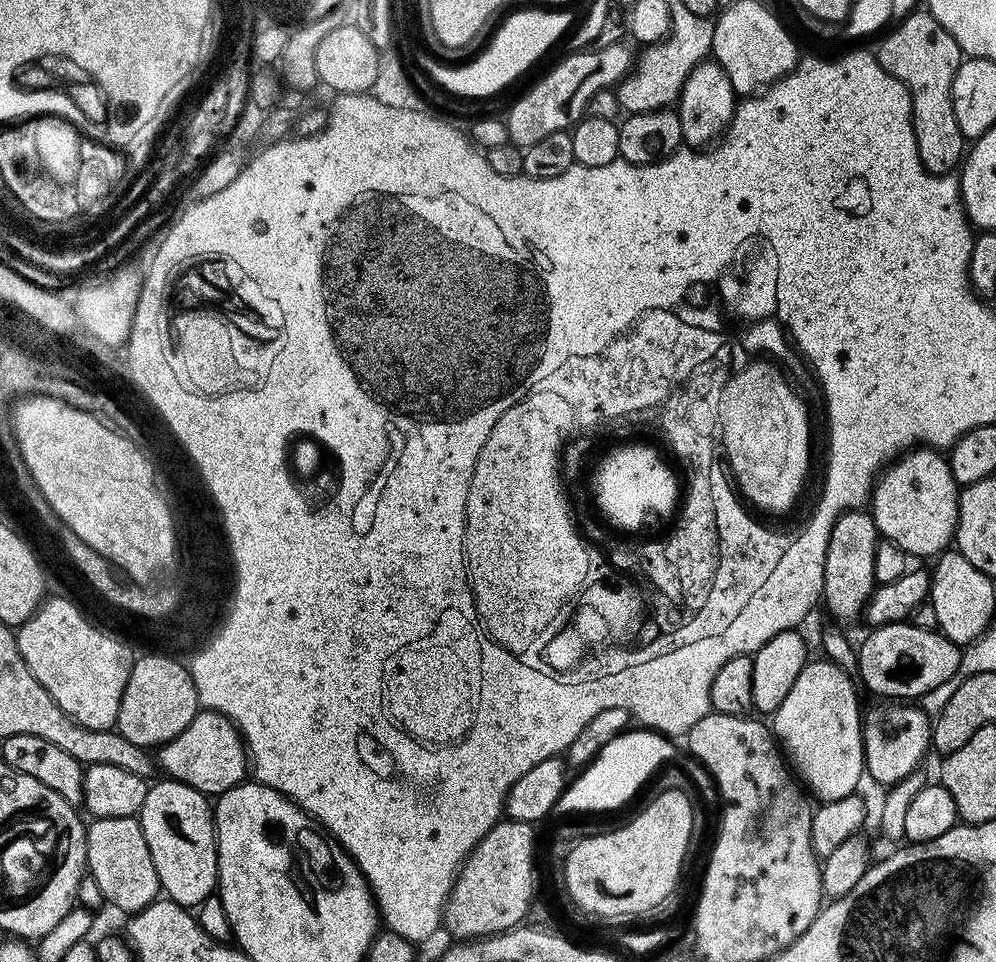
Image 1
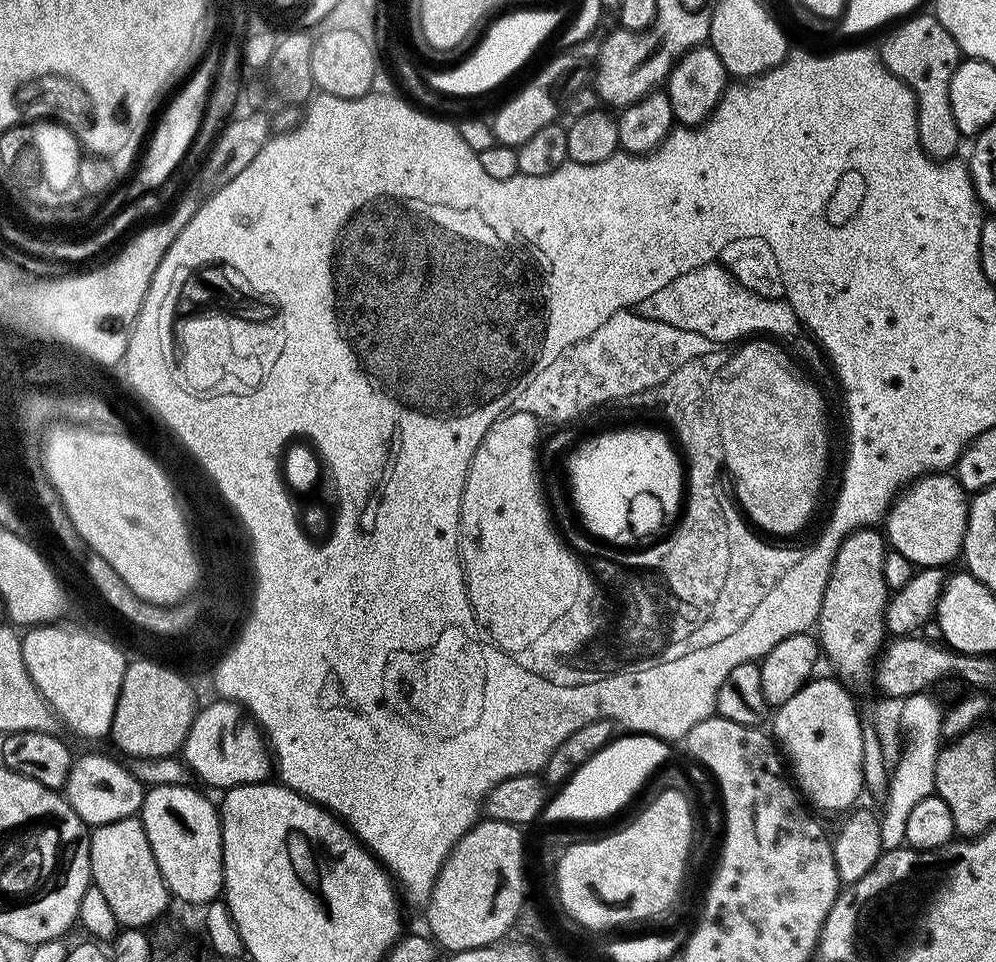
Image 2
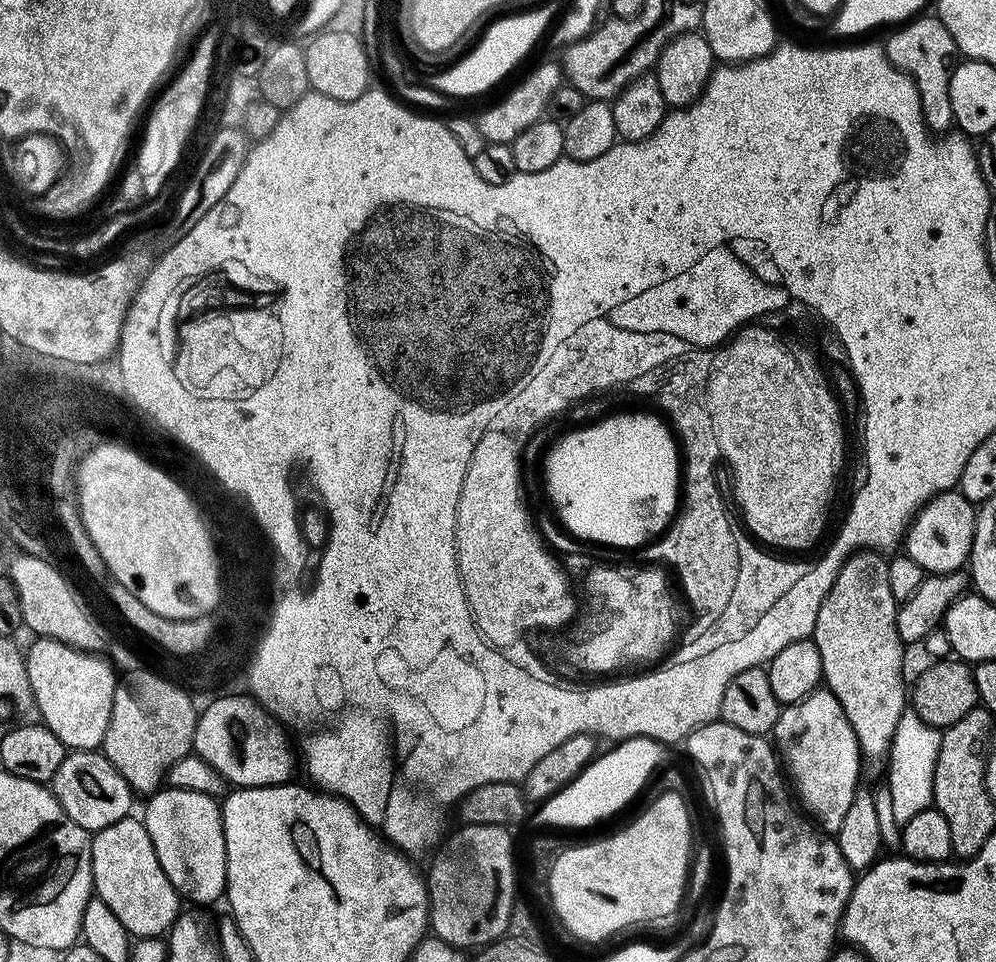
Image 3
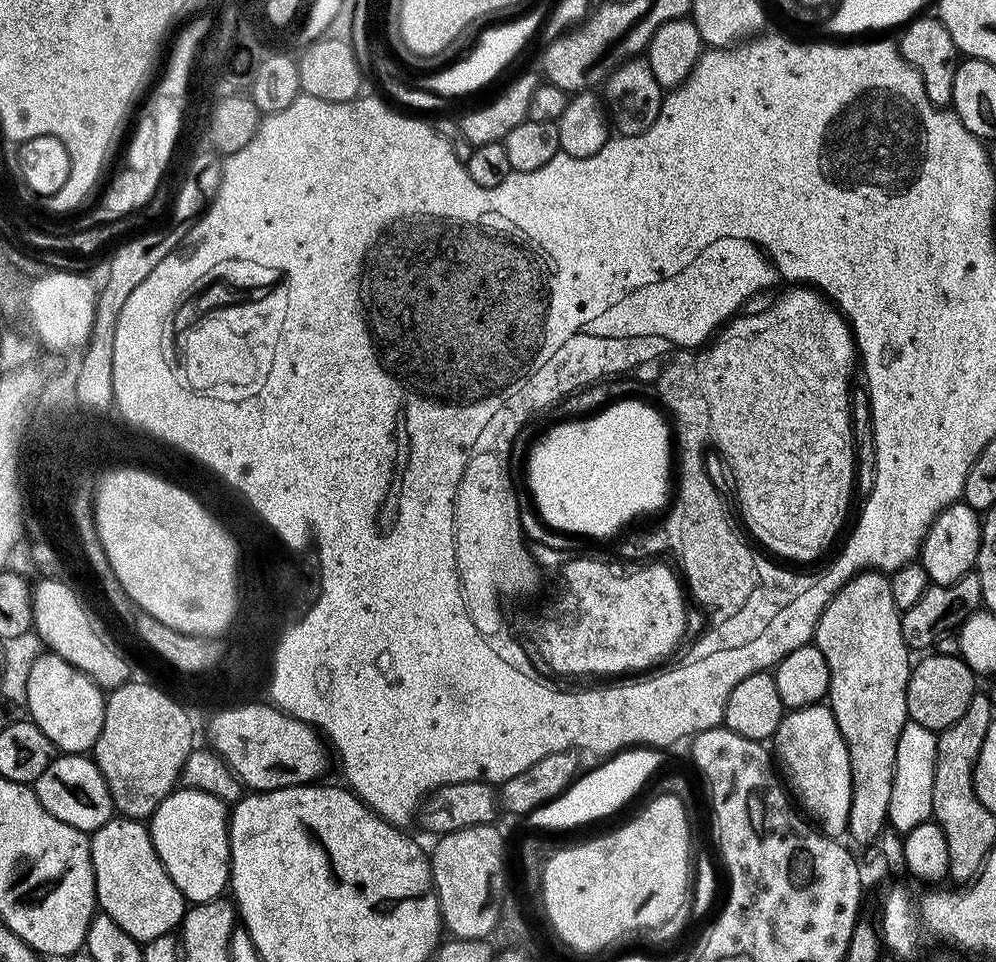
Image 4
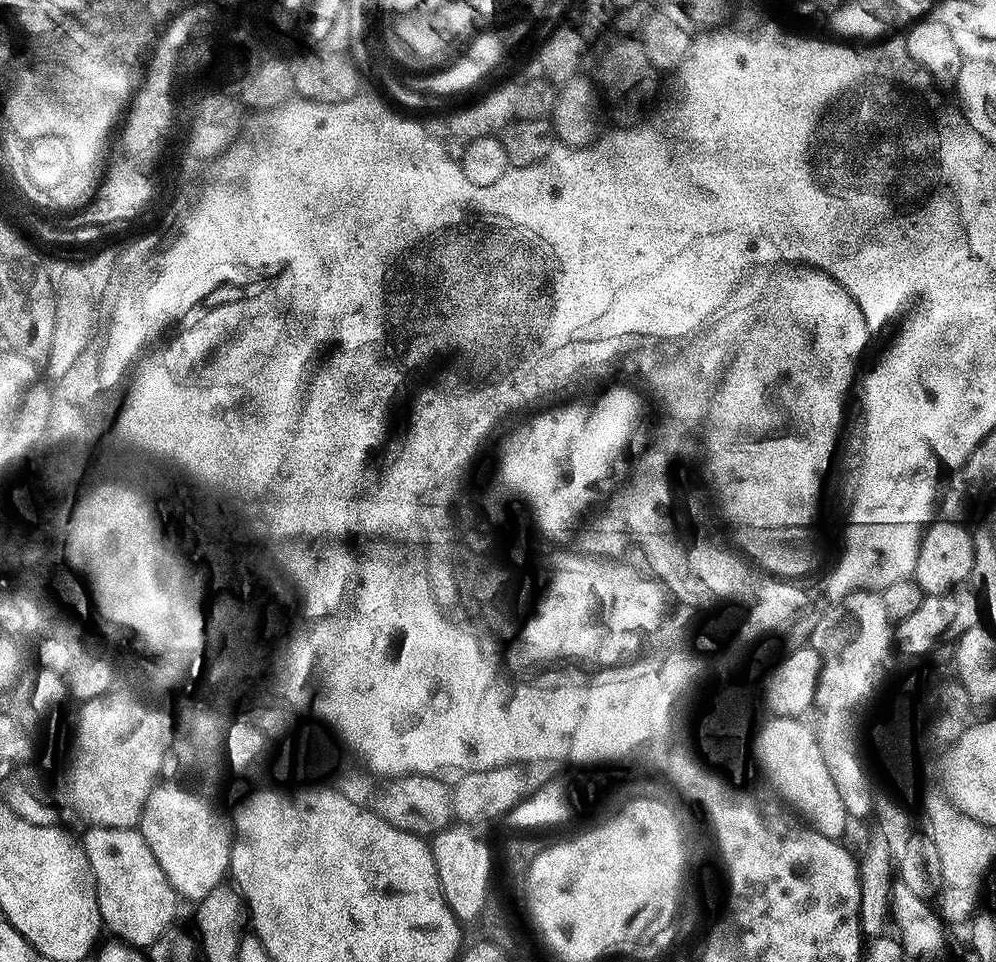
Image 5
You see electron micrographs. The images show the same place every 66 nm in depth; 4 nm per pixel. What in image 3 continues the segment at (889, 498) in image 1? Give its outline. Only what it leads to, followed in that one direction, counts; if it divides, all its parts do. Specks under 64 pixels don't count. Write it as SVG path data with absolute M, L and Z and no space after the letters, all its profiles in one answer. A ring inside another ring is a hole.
M959 490L939 492L912 517L902 541L903 551L914 558L926 574L941 576L947 572L961 571L967 565L974 542L976 514L977 509Z

